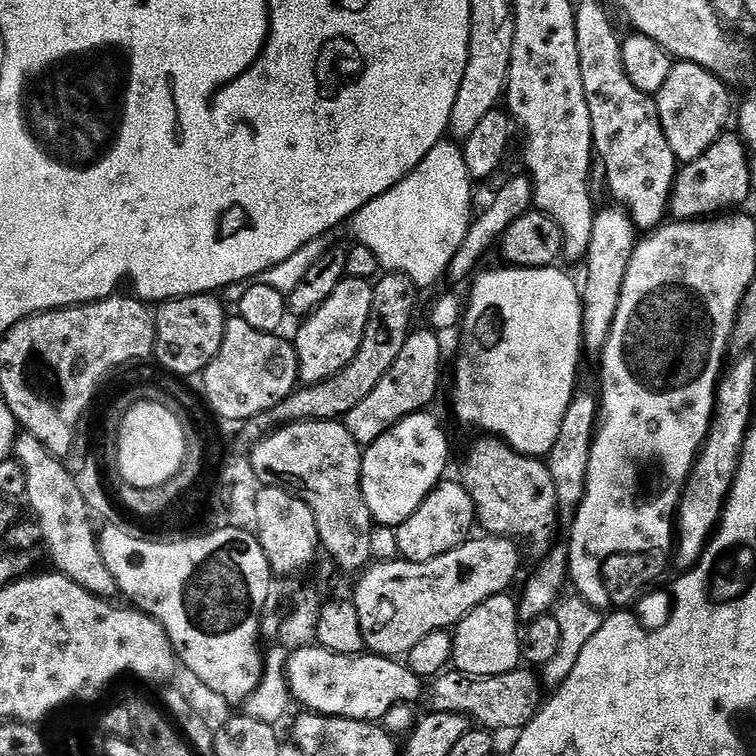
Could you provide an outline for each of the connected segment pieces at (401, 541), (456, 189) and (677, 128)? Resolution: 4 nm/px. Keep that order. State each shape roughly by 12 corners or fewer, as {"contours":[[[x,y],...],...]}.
{"contours":[[[444,478],[396,528],[400,556],[430,562],[469,539],[476,507]],[[442,139],[351,217],[352,240],[417,288],[447,277],[474,219]],[[673,63],[655,93],[677,161],[697,160],[728,124],[728,88]]]}

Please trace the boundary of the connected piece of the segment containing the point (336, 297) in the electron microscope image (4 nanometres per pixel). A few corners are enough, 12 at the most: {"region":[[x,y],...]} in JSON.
{"region":[[346,278],[294,335],[304,384],[358,354],[372,284]]}

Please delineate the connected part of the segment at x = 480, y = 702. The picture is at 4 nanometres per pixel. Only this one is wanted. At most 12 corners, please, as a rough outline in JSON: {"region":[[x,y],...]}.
{"region":[[445,670],[431,711],[497,733],[526,727],[542,707],[541,677]]}

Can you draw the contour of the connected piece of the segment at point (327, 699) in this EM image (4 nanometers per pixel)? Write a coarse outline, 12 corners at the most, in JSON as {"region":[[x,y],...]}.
{"region":[[289,655],[291,699],[380,722],[426,688],[390,656]]}

